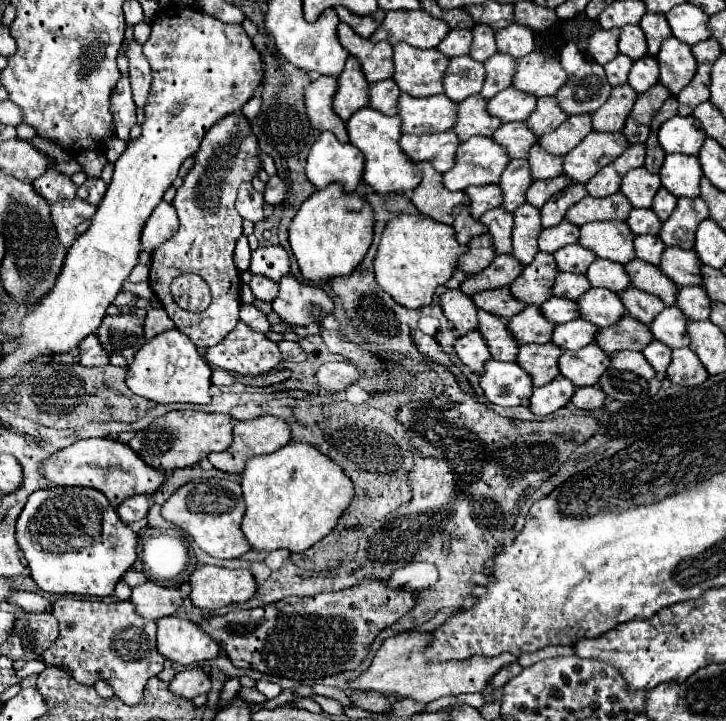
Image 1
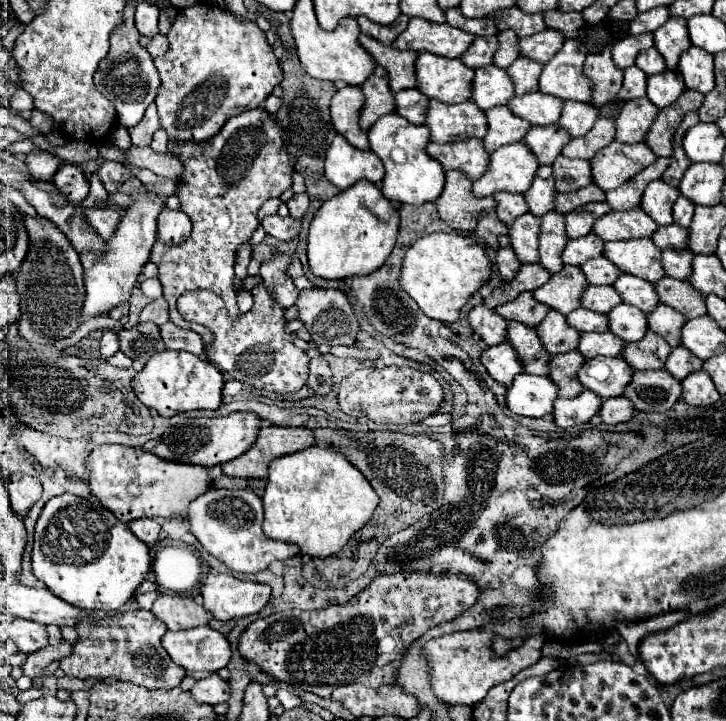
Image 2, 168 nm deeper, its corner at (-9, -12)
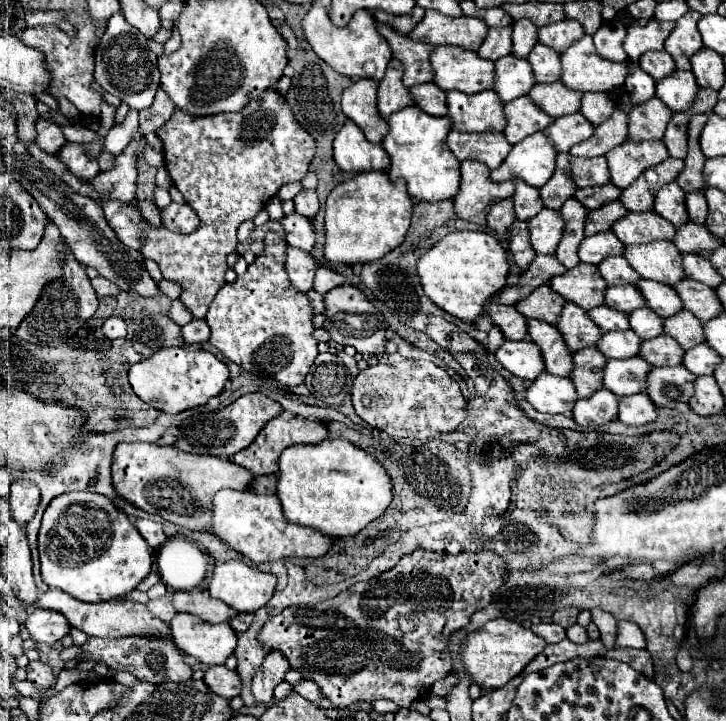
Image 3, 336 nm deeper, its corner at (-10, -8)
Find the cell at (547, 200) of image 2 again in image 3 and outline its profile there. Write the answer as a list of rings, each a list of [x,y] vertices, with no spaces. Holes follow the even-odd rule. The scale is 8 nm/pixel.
[[[559,154],[557,156],[557,166],[555,166],[555,172],[553,172],[551,180],[547,180],[547,184],[543,188],[539,188],[543,206],[547,206],[551,210],[559,210],[563,206],[563,202],[573,196],[575,190],[577,188],[575,188],[573,180],[571,180],[569,154]]]

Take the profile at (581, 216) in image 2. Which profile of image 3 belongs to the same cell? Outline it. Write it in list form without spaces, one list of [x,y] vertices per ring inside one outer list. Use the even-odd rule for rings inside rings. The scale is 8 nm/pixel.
[[[619,200],[607,202],[597,210],[589,210],[585,220],[585,236],[593,236],[597,232],[609,230],[615,220],[619,220],[627,210],[623,210],[623,204]]]

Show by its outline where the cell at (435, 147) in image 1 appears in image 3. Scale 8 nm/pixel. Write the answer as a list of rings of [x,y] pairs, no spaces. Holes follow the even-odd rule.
[[[451,130],[447,134],[445,144],[449,146],[449,150],[455,154],[459,162],[477,160],[483,162],[489,170],[499,168],[499,164],[505,160],[505,156],[511,150],[511,144],[499,132],[469,134],[469,132]]]

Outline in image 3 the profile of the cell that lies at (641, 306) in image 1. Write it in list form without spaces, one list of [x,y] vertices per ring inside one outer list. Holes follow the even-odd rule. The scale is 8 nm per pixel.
[[[679,310],[675,316],[663,318],[663,330],[665,330],[665,334],[673,336],[679,342],[679,346],[685,350],[689,350],[705,340],[701,322],[689,310]]]

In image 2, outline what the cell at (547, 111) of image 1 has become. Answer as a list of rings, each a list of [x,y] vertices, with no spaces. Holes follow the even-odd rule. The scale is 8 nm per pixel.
[[[570,100],[564,104],[558,124],[576,138],[584,136],[594,126],[594,120],[598,120],[598,108],[590,106],[588,102]]]

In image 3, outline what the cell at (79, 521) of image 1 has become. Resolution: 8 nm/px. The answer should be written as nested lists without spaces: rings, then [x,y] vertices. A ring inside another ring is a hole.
[[[67,492],[51,500],[39,528],[39,558],[43,582],[71,594],[81,602],[107,602],[125,598],[151,572],[153,564],[145,538],[129,522],[127,514],[119,512],[109,498],[93,492]]]

